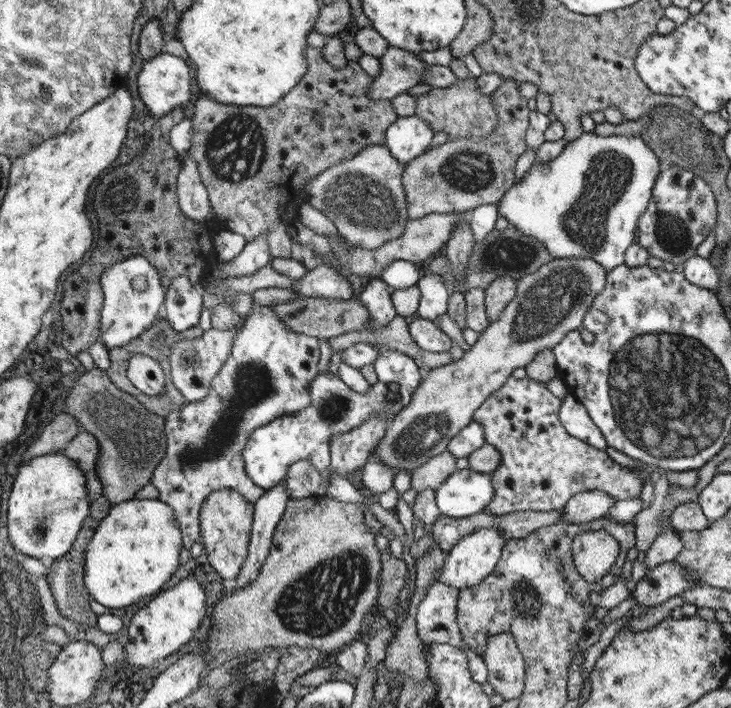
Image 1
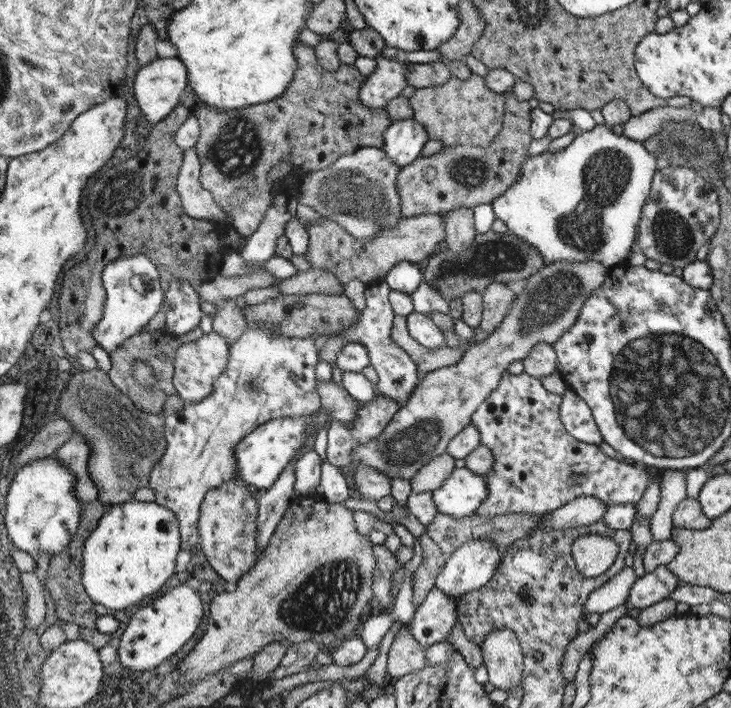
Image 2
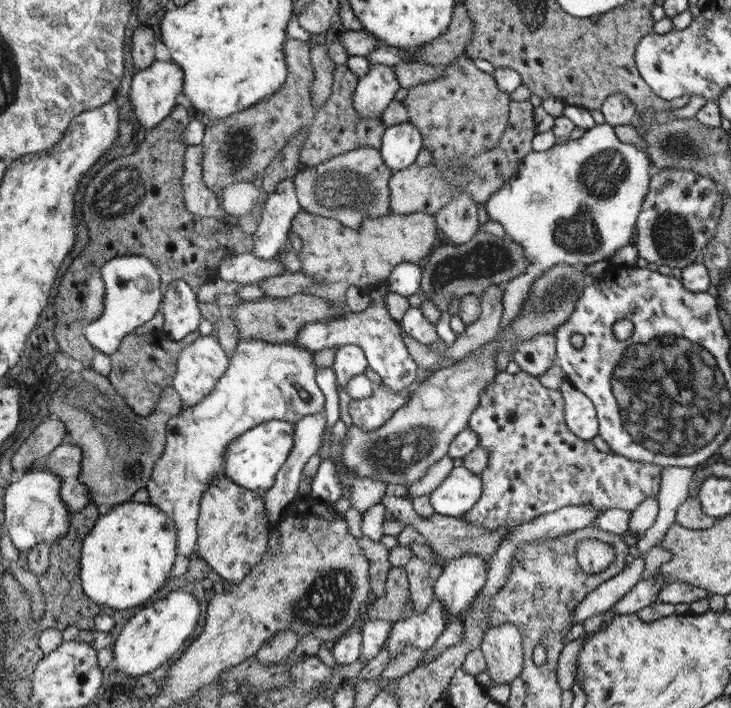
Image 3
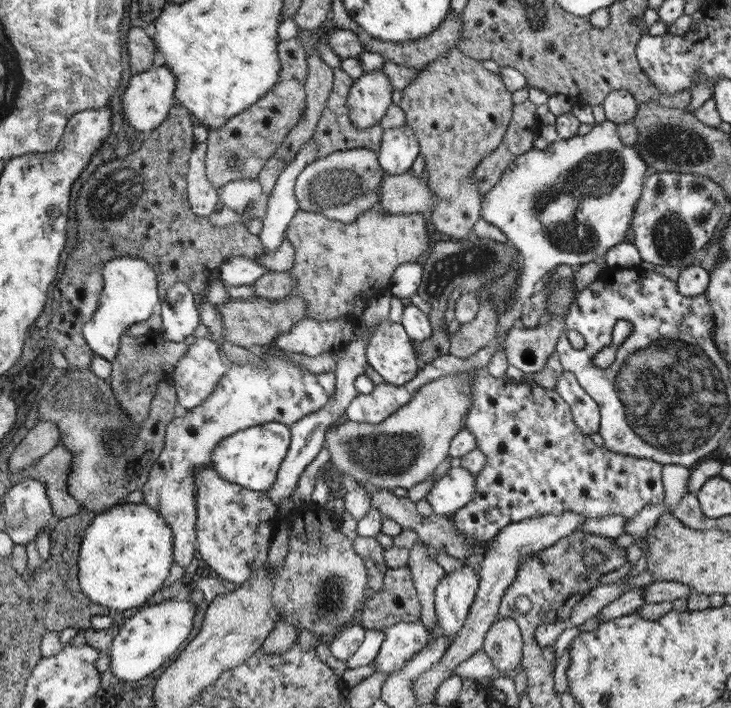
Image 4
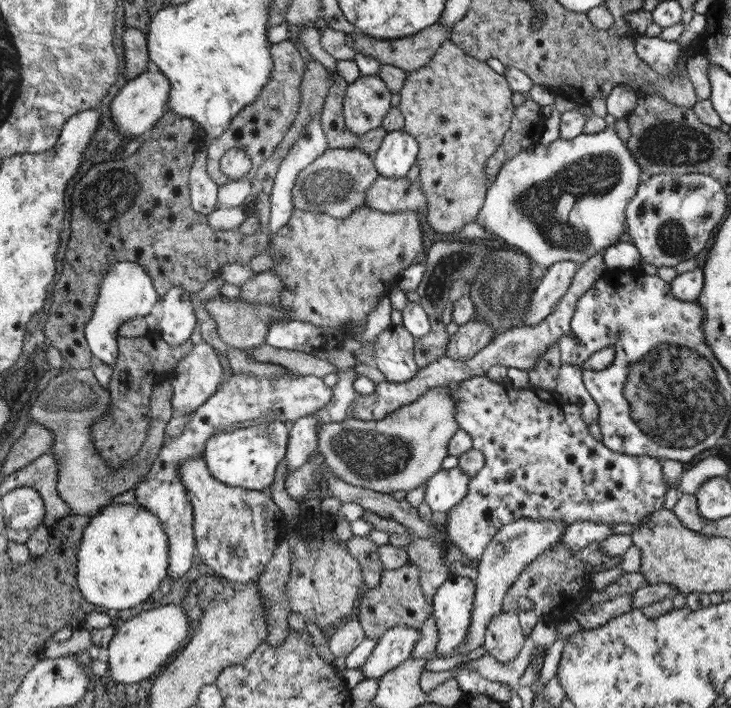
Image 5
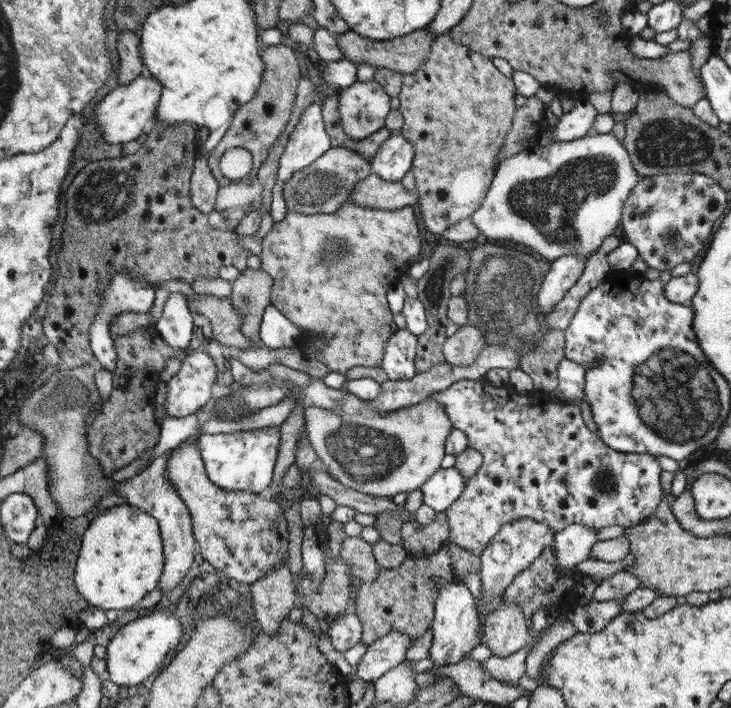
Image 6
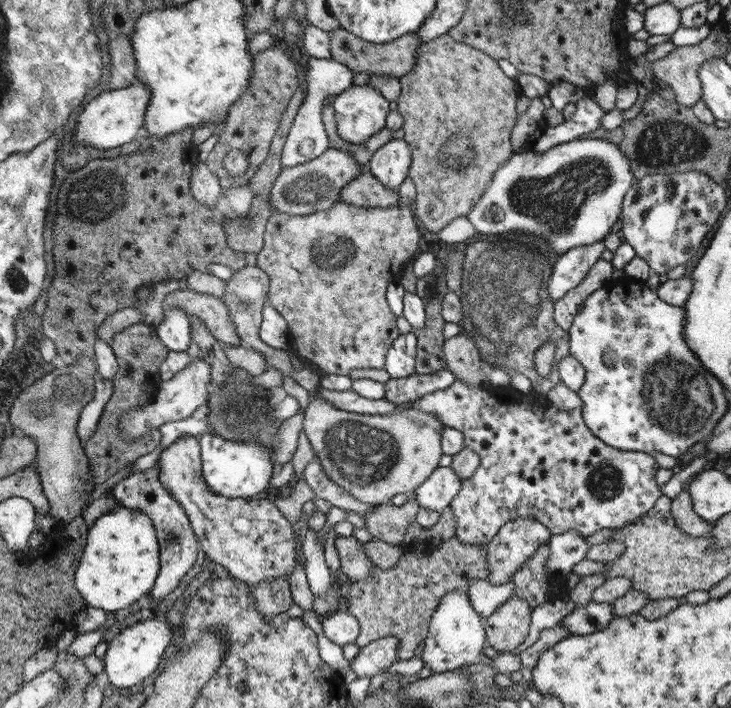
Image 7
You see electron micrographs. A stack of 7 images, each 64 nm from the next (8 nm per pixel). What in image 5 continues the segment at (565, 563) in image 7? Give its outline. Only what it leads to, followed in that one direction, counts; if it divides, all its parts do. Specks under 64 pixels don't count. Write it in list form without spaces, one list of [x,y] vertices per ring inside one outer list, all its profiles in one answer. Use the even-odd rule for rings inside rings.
[[[577,520],[573,522],[565,534],[561,536],[561,542],[571,548],[571,550],[581,550],[585,548],[589,542],[603,542],[609,536],[617,536],[613,534],[613,528],[619,522],[591,522],[591,520]]]

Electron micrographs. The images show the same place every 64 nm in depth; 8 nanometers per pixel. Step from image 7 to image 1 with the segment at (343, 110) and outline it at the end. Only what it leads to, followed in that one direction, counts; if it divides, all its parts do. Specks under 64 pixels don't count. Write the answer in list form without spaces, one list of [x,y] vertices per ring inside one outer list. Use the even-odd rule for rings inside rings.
[[[389,46],[385,54],[379,56],[379,64],[381,72],[369,88],[369,96],[373,100],[393,100],[395,96],[407,94],[409,88],[425,84],[425,76],[429,72],[429,66],[419,54],[395,46]]]

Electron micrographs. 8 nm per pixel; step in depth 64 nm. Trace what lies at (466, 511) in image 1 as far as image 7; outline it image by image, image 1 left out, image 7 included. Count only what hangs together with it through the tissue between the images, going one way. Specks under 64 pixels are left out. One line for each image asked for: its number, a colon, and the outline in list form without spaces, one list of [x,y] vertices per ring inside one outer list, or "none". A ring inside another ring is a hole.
2: [[[455,468],[449,478],[431,494],[439,514],[453,518],[473,516],[489,496],[487,476],[473,474],[467,468]]]
3: [[[463,466],[453,468],[449,476],[429,494],[429,502],[435,514],[465,516],[483,496],[483,478],[471,474]]]
4: [[[451,468],[443,478],[433,484],[433,490],[425,496],[433,508],[433,514],[451,518],[463,510],[477,492],[475,474],[469,474],[465,468]]]
5: [[[459,468],[439,470],[425,484],[425,504],[433,510],[435,516],[445,516],[451,508],[459,506],[469,494],[471,478]]]
6: [[[439,468],[439,472],[435,472],[435,476],[431,476],[431,480],[427,480],[427,484],[423,484],[419,490],[423,494],[423,504],[427,504],[437,514],[443,514],[461,498],[465,486],[467,478],[463,478],[459,470]]]
7: [[[435,468],[435,472],[431,472],[431,478],[415,490],[417,504],[441,514],[451,504],[451,500],[455,500],[461,484],[463,480],[459,480],[459,474],[455,474],[455,470]]]

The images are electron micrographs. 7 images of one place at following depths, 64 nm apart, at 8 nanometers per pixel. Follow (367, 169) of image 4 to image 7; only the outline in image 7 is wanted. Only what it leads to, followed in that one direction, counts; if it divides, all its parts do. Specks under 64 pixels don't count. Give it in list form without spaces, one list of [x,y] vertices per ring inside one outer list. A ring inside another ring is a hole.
[[[329,148],[307,164],[283,170],[271,186],[269,206],[277,214],[289,214],[289,216],[309,216],[313,212],[327,212],[327,210],[331,210],[333,204],[341,202],[341,190],[351,180],[357,180],[357,176],[365,174],[365,172],[367,172],[367,166],[359,164],[353,154],[349,154],[345,150]]]

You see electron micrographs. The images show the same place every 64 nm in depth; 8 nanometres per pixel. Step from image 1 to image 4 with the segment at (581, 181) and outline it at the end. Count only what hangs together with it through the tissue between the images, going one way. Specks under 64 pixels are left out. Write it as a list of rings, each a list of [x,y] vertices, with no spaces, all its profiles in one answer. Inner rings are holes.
[[[595,124],[585,136],[555,140],[545,150],[531,150],[515,158],[505,176],[487,192],[481,218],[495,224],[521,256],[517,278],[511,280],[511,292],[505,300],[505,310],[499,312],[499,332],[495,336],[495,352],[487,364],[487,374],[503,378],[509,366],[505,338],[517,318],[527,318],[533,312],[531,296],[543,288],[543,278],[555,272],[557,266],[579,268],[583,264],[601,262],[603,256],[623,244],[639,196],[643,196],[647,162],[629,146],[623,146],[615,132],[617,124]]]

